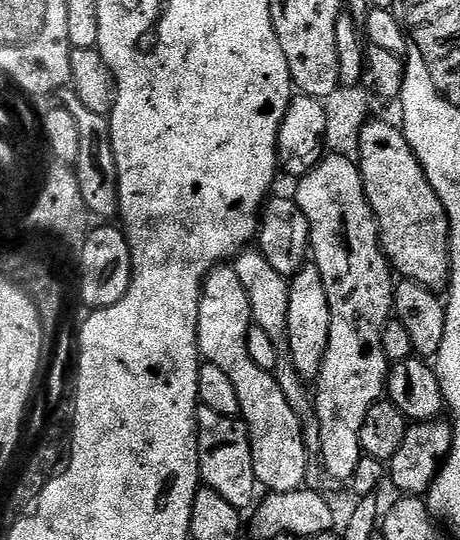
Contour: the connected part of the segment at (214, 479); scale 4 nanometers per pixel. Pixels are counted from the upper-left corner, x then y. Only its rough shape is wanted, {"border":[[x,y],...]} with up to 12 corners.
{"border":[[200,408],[199,476],[240,511],[256,504],[247,426]]}

